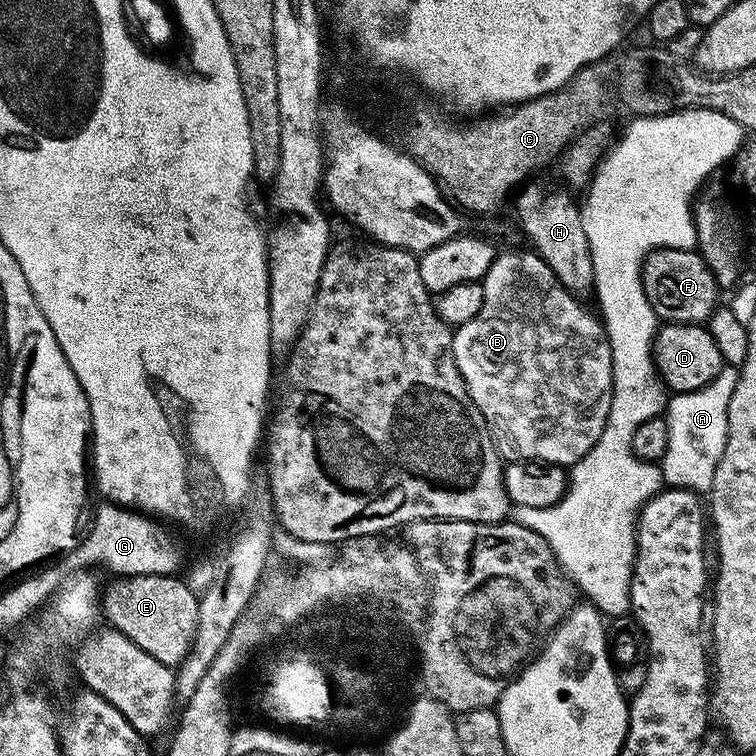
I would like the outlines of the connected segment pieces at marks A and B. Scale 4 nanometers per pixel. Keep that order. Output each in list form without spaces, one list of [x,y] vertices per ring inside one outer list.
[[[726,366],[717,374],[714,382],[693,392],[677,392],[667,401],[668,441],[664,459],[659,461],[665,485],[688,488],[697,494],[707,493],[711,489],[714,470],[718,470],[718,462],[726,446],[728,403],[734,394],[737,375],[735,367]]]
[[[542,257],[530,264],[534,264],[530,274],[540,280],[536,288],[530,288],[530,302],[482,302],[478,314],[455,329],[452,357],[505,461],[571,466],[598,442],[606,418],[610,418],[612,351],[599,315],[583,308],[555,274],[548,274],[549,266]]]

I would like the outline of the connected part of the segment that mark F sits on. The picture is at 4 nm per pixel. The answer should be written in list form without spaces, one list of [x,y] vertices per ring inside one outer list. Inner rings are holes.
[[[656,248],[640,267],[640,281],[656,317],[669,324],[703,325],[709,314],[718,307],[716,279],[699,251]]]

